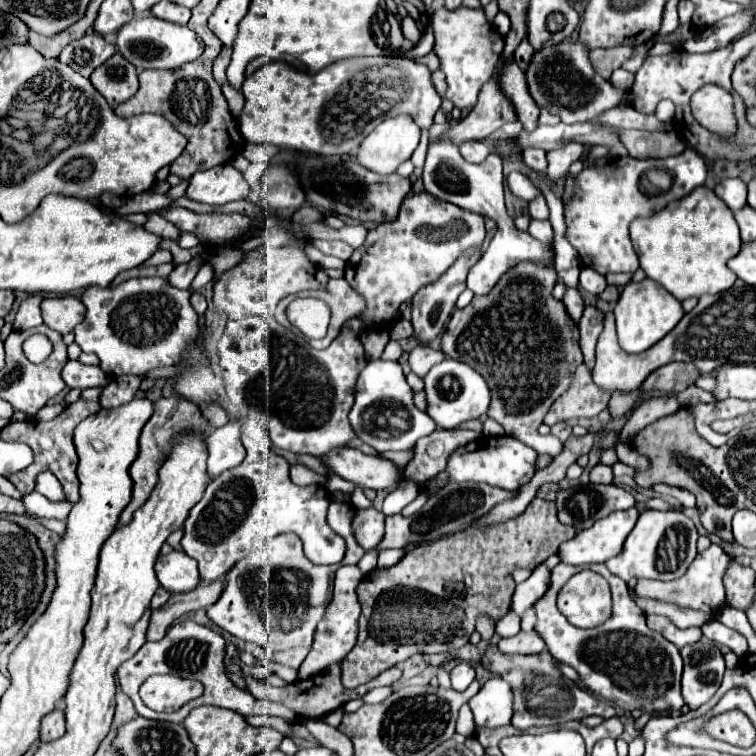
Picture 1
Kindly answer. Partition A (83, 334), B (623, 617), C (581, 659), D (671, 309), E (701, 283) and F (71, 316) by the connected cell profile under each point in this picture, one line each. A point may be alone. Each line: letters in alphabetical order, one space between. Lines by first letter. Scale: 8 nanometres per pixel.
A
B C
D
E
F

